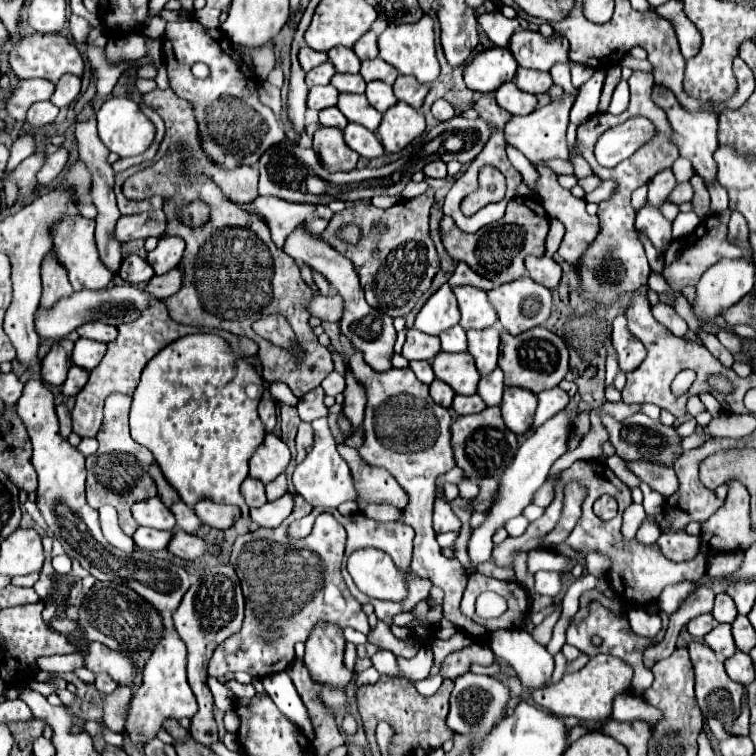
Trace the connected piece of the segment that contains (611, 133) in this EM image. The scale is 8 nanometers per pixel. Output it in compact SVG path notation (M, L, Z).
M630 117L622 125L604 131L596 141L596 161L602 167L616 167L654 135L654 125L646 117Z

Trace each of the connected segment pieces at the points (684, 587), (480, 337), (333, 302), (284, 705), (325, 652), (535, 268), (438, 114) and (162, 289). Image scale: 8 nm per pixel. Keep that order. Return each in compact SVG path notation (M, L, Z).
M678 583L678 585L666 587L658 597L660 609L670 615L672 611L676 611L676 607L682 603L682 599L686 599L686 595L690 595L696 587L698 587L698 583Z
M468 329L468 353L476 359L476 367L480 375L488 375L492 369L496 369L498 361L498 345L500 335L498 329Z
M314 295L312 301L308 303L308 313L312 317L318 317L322 321L340 321L340 309L342 309L342 299L338 295L332 297L322 297Z
M282 671L282 673L276 673L276 675L262 677L262 685L264 685L264 691L270 695L270 699L274 699L276 707L288 719L292 719L292 723L296 723L300 729L304 729L308 739L314 739L314 731L312 731L312 723L308 719L306 707L304 707L300 695L296 693L288 673Z
M318 623L308 641L304 665L318 683L332 683L334 687L344 687L352 679L352 671L344 671L344 647L346 639L342 629L334 623Z
M546 255L528 257L526 259L526 269L528 269L528 275L536 283L540 283L540 285L544 285L548 289L554 289L560 283L560 277L562 277L560 265L552 257L546 257Z
M438 99L438 101L434 101L434 105L432 105L432 115L434 115L438 121L448 121L448 119L452 119L452 117L456 115L456 111L454 111L452 103L448 103L446 99Z
M174 267L164 275L156 275L154 279L150 279L150 283L146 285L146 291L150 295L156 295L156 299L166 299L174 293L178 293L182 287L182 269Z

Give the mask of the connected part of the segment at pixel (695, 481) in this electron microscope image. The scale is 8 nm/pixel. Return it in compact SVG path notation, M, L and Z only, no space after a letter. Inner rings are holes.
M706 443L704 447L686 451L674 463L674 469L678 471L678 481L680 481L678 493L674 497L676 497L676 507L682 513L680 515L670 515L672 525L668 529L662 529L662 533L682 531L690 521L704 523L724 505L724 499L718 499L718 495L714 491L710 491L708 487L704 487L704 483L698 477L700 463L708 455L714 455L714 453L722 451L722 449L724 449L724 445Z

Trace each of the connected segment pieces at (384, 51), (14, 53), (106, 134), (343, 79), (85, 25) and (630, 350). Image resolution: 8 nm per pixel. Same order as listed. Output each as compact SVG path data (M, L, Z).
M424 15L418 23L412 25L390 25L386 31L378 37L380 57L394 65L398 73L414 75L420 83L432 83L440 75L440 63L436 59L434 51L434 19L430 15Z
M34 33L30 37L20 39L20 43L10 51L10 67L21 80L46 79L57 84L60 77L66 73L80 75L84 73L84 59L74 43L70 43L60 33L48 33L40 35Z
M112 97L98 109L98 135L102 143L120 157L144 153L154 137L154 123L128 97Z
M336 73L332 77L332 85L340 91L340 93L364 93L366 83L362 79L362 75L344 75L344 73Z
M70 15L68 17L68 23L70 23L70 33L72 33L74 41L76 43L85 43L92 28L90 23L78 15Z
M618 315L612 325L612 343L618 353L618 363L622 371L632 371L636 369L644 357L646 357L646 347L642 341L638 341L630 331L628 331L628 321L624 315Z

